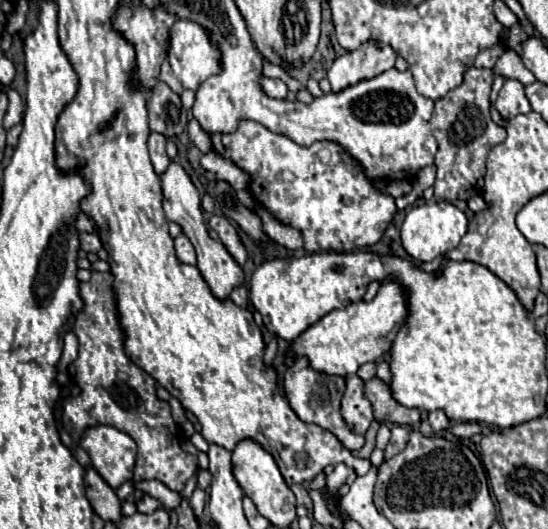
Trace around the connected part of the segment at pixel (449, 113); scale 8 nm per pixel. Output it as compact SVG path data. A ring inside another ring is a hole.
M468 68L464 72L464 82L448 98L436 102L432 114L432 134L438 142L436 154L436 182L434 196L440 200L458 200L478 192L478 178L482 188L482 178L486 170L486 154L494 144L500 144L506 138L506 130L490 118L490 90L494 74L486 68Z

